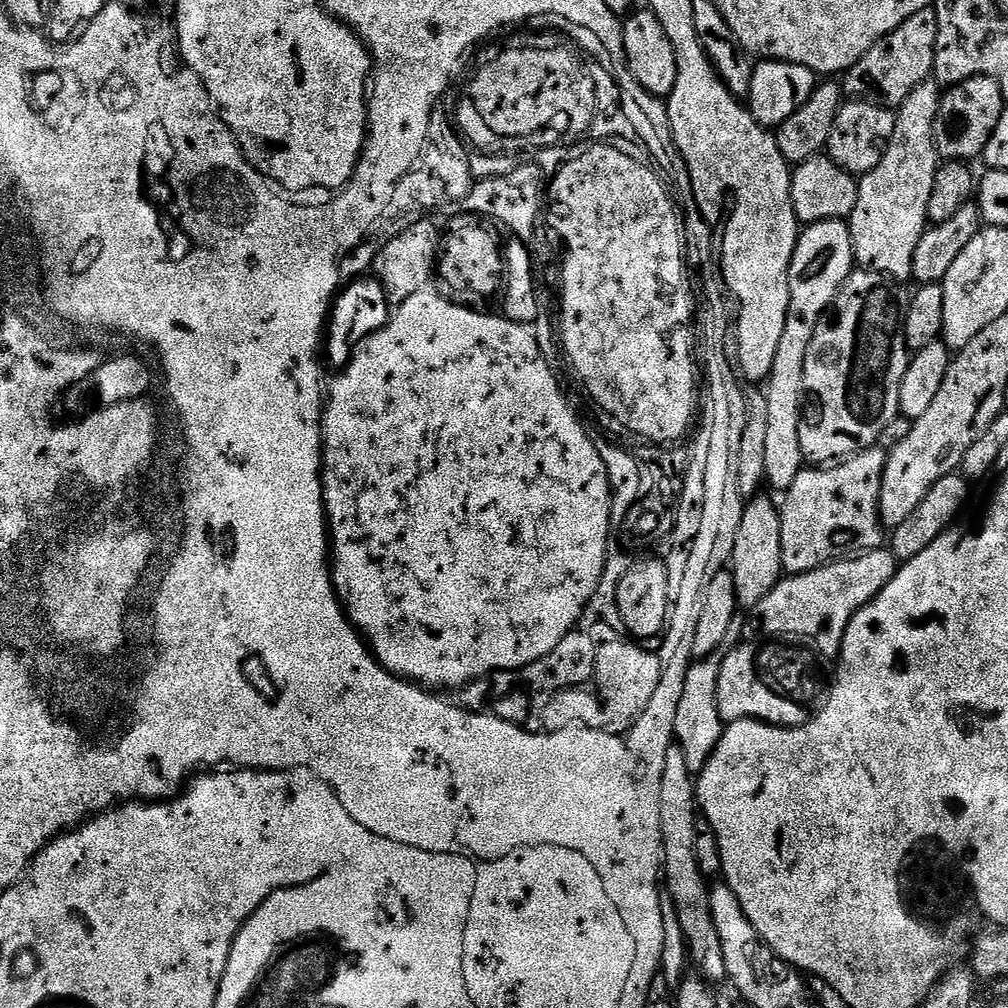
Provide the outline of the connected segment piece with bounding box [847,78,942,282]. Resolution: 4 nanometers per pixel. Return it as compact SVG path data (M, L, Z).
M929 78L919 84L910 98L906 98L906 102L895 109L894 134L886 154L882 162L874 166L874 170L859 177L858 206L854 206L847 221L856 264L861 269L877 272L897 282L912 280L914 249L918 247L925 228L930 224L927 206L935 172L942 163L934 142L934 122L938 118L941 95L941 85Z

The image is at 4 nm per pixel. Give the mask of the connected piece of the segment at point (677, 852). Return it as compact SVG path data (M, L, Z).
M679 746L666 750L666 766L662 766L662 790L658 797L658 814L662 814L662 880L666 891L673 899L681 922L682 934L685 935L691 963L701 977L709 985L724 984L728 979L726 961L722 959L722 938L718 938L718 930L714 926L714 918L710 914L709 881L703 870L699 868L696 845L698 843L698 801L696 799L696 780L690 766L686 766L686 758L682 758Z

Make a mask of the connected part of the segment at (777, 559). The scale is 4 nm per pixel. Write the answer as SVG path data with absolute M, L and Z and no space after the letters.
M764 494L749 499L744 505L741 525L738 526L737 538L730 561L730 571L734 578L736 602L741 609L755 610L758 602L774 590L784 572L782 562L782 522L777 501L767 500Z

